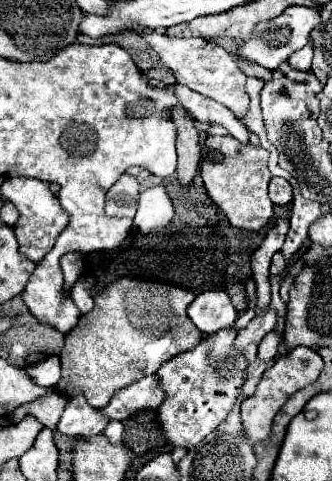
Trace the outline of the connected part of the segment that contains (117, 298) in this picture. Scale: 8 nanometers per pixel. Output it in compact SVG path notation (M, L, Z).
M120 278L108 284L96 298L92 312L80 316L78 324L66 334L66 344L60 352L62 362L62 378L54 386L54 390L66 398L82 394L90 406L102 408L116 390L128 386L130 382L144 378L148 374L158 372L162 364L172 360L180 352L188 352L198 346L202 340L202 332L190 322L186 310L196 296L190 290L178 288L162 282L142 282L134 278Z

